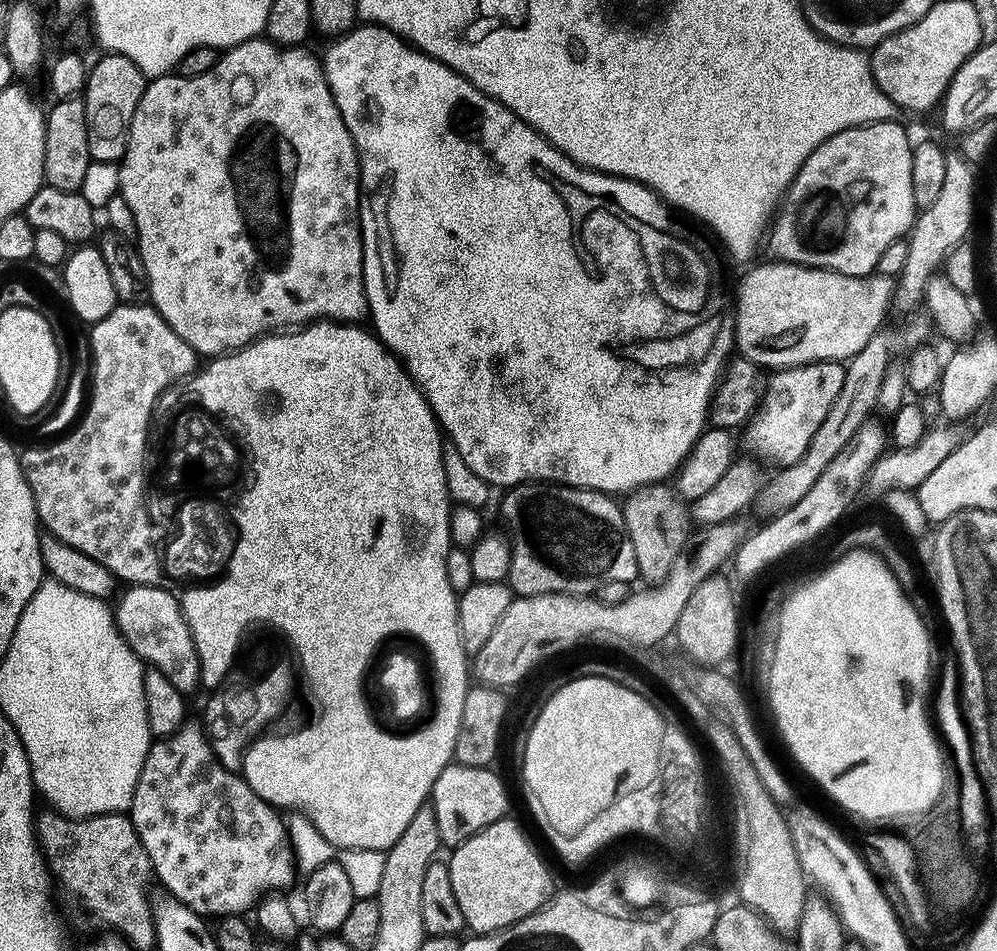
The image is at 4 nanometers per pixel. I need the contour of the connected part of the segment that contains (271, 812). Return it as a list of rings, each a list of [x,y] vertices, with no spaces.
[[[185,723],[184,727],[177,730],[173,736],[157,739],[150,746],[150,750],[146,754],[146,762],[142,762],[142,774],[138,774],[138,786],[134,786],[130,819],[146,854],[150,858],[155,879],[164,883],[165,890],[163,891],[169,897],[180,900],[200,917],[216,916],[215,918],[223,918],[233,914],[247,913],[247,908],[248,911],[255,909],[265,896],[272,893],[280,894],[288,890],[284,888],[290,887],[295,882],[296,876],[298,877],[296,855],[292,853],[292,842],[288,838],[288,826],[285,817],[272,805],[267,804],[262,798],[258,798],[258,794],[254,794],[254,790],[250,790],[250,786],[244,781],[243,775],[227,772],[220,765],[207,736],[204,734],[203,727],[199,723]]]

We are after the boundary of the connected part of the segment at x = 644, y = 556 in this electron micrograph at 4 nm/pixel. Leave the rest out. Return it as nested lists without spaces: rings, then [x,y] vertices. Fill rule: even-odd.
[[[667,483],[645,484],[623,501],[624,521],[630,534],[630,542],[634,542],[634,558],[638,558],[640,567],[639,579],[648,586],[655,586],[666,578],[666,574],[674,566],[674,562],[689,547],[688,531],[694,528],[693,516],[689,505],[678,498]]]

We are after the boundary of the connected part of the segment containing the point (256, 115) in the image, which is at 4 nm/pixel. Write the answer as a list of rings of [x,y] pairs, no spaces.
[[[267,38],[247,40],[238,46],[227,49],[212,69],[206,70],[205,73],[198,74],[196,77],[169,74],[149,79],[145,83],[144,93],[138,102],[138,110],[134,110],[134,118],[130,122],[128,145],[124,151],[124,157],[118,162],[120,169],[120,191],[118,195],[126,198],[126,206],[130,206],[130,211],[134,213],[134,226],[136,227],[134,246],[140,252],[142,266],[146,266],[148,296],[152,307],[158,310],[158,314],[162,314],[162,318],[166,318],[170,330],[174,330],[174,334],[178,334],[178,338],[190,342],[192,349],[201,357],[215,358],[235,352],[237,348],[244,348],[252,341],[260,339],[261,336],[275,334],[281,330],[295,330],[305,324],[315,324],[317,320],[334,320],[341,324],[360,324],[369,319],[368,299],[364,293],[364,238],[360,234],[360,155],[356,153],[356,143],[352,141],[350,130],[346,130],[346,122],[334,102],[334,94],[328,85],[323,63],[317,57],[315,60],[307,52],[308,50],[304,46],[283,48],[273,44]]]

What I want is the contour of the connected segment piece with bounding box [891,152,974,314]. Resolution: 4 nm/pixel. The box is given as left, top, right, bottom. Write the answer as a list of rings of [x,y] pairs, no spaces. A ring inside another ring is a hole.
[[[948,153],[941,193],[933,205],[917,215],[908,235],[906,262],[897,277],[892,294],[891,309],[895,313],[906,314],[921,305],[928,279],[937,273],[949,252],[968,238],[974,216],[974,176],[970,168],[971,165],[959,153]]]

